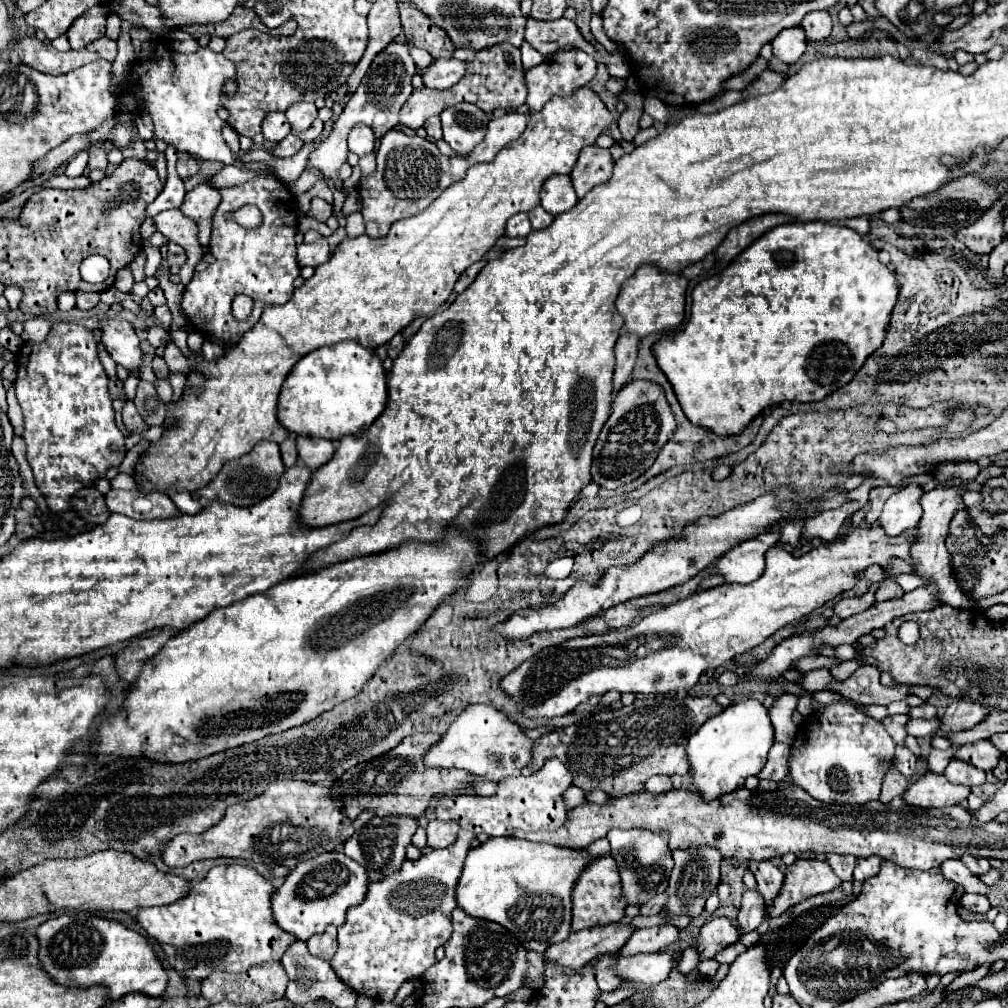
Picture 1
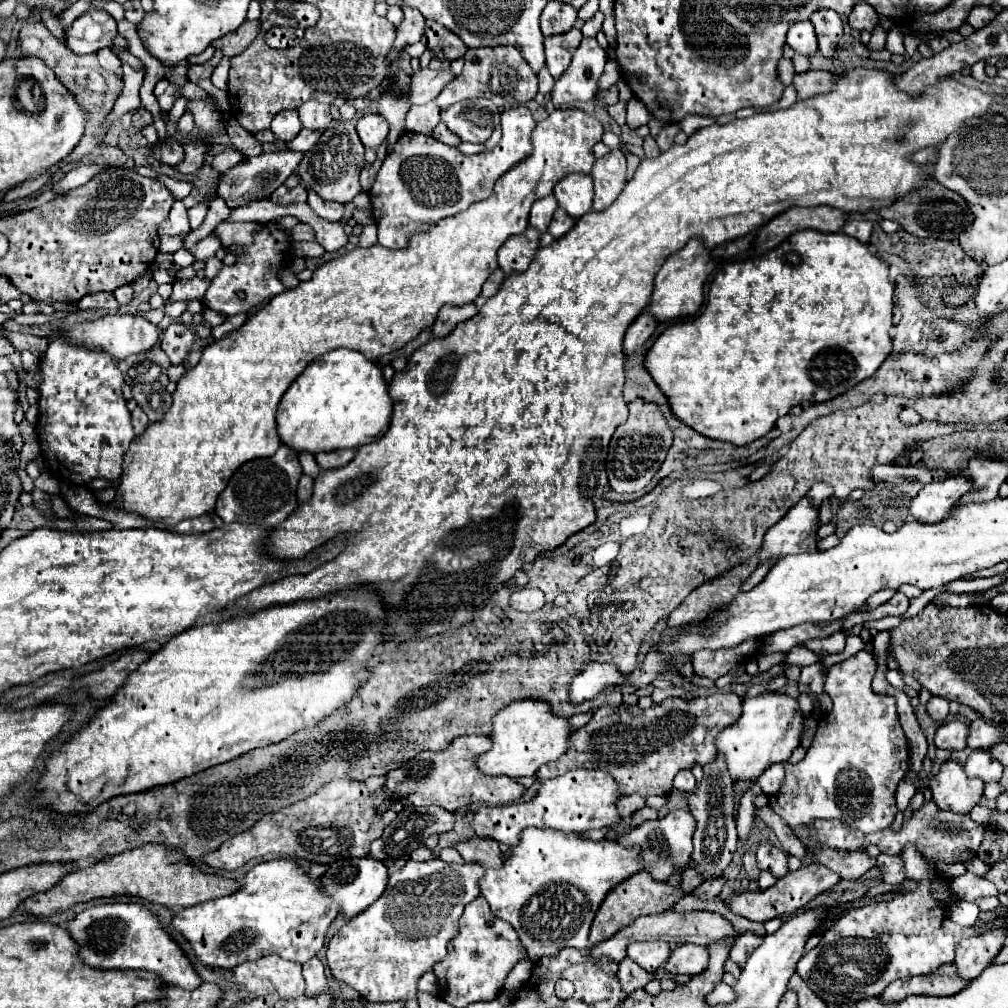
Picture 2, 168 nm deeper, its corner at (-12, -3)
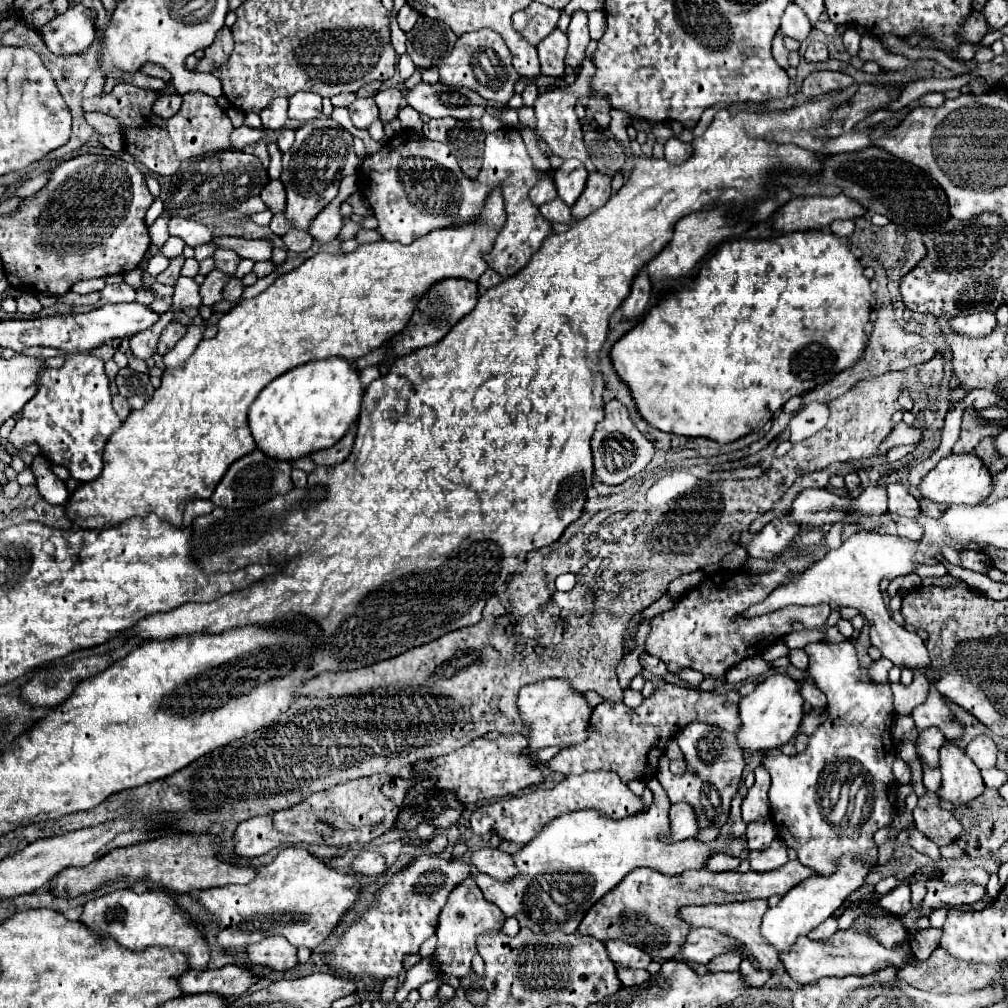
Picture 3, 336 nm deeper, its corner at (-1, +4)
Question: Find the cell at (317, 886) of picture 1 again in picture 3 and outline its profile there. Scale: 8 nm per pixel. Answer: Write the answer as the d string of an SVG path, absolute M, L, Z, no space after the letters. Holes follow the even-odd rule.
M363 851L355 861L353 861L353 871L361 873L361 875L369 875L369 877L377 877L379 873L383 873L387 869L385 865L385 857L379 855L377 851Z

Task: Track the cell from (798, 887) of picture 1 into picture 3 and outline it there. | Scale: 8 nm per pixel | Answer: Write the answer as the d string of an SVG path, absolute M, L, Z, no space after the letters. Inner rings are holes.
M789 861L779 869L767 873L755 871L685 871L683 875L669 877L657 873L655 869L635 869L631 871L615 889L611 889L603 899L599 899L589 913L583 917L579 925L579 933L591 935L599 941L621 939L625 943L633 943L649 953L653 959L673 959L677 947L685 943L685 935L689 933L689 923L677 919L677 911L685 905L709 905L709 903L733 903L747 901L757 897L785 895L789 889L805 881L813 871L799 861Z

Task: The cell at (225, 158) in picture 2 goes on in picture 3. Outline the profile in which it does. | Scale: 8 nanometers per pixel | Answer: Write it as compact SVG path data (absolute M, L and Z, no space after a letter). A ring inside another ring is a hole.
M241 125L239 129L235 129L235 131L231 133L231 143L233 143L233 149L241 151L245 145L257 143L257 141L261 141L265 135L267 135L267 131L265 131L263 127L253 129L253 127L249 127L249 125L247 125L247 127Z

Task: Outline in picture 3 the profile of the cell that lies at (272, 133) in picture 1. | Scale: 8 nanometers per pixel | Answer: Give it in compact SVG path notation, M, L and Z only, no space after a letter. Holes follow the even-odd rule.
M277 97L273 99L261 113L261 121L265 129L281 129L287 123L287 99Z

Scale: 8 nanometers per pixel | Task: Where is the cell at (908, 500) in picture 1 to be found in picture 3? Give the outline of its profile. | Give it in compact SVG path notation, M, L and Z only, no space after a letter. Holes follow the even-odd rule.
M951 453L927 473L919 491L925 499L949 505L977 505L993 491L993 475L987 465L973 453Z

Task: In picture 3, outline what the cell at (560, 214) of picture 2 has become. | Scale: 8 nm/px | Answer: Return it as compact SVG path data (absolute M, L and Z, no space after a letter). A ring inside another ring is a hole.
M559 197L553 199L553 201L549 201L549 203L545 203L545 205L541 205L539 209L541 209L543 217L547 221L551 221L551 223L571 223L573 221L571 209Z

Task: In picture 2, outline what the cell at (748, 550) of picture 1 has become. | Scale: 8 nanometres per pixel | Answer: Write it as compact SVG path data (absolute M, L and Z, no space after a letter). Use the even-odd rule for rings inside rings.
M808 496L802 498L778 524L774 524L758 550L760 564L770 560L780 560L790 554L808 552L816 544L814 534L818 532L820 520L812 508Z

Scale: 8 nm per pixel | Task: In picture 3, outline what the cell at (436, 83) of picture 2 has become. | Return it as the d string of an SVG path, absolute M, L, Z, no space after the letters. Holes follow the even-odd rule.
M397 87L379 91L375 95L375 101L379 105L379 119L381 121L391 121L397 117L399 113L399 105L401 105L401 91Z

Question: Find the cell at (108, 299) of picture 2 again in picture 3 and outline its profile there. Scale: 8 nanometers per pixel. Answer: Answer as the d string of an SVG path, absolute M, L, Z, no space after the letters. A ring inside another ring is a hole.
M125 281L115 283L115 285L105 285L105 289L101 289L101 299L105 299L107 303L135 301L135 289L127 285Z

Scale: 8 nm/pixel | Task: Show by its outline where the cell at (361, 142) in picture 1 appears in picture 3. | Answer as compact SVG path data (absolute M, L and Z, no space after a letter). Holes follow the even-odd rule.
M363 97L363 99L355 99L349 105L349 115L351 115L351 121L355 123L355 127L367 129L373 121L379 119L379 109L377 109L373 97Z

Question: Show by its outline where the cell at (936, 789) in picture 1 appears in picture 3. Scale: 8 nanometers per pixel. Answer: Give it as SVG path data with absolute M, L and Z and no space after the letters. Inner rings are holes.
M947 743L941 749L941 773L941 799L947 799L951 803L967 803L985 791L985 783L981 779L979 769L965 755L965 751L953 743Z

